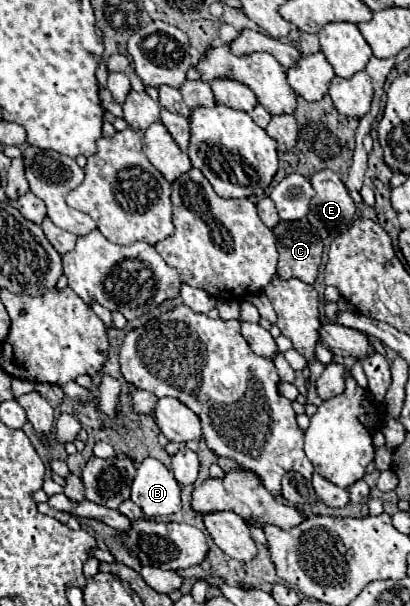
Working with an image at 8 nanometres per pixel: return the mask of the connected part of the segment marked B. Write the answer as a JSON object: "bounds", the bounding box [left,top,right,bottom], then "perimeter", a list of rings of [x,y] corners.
{"bounds":[132,458,182,518],"perimeter":[[[146,458],[138,464],[132,482],[132,502],[138,504],[148,518],[170,518],[182,510],[180,484],[160,460]]]}

